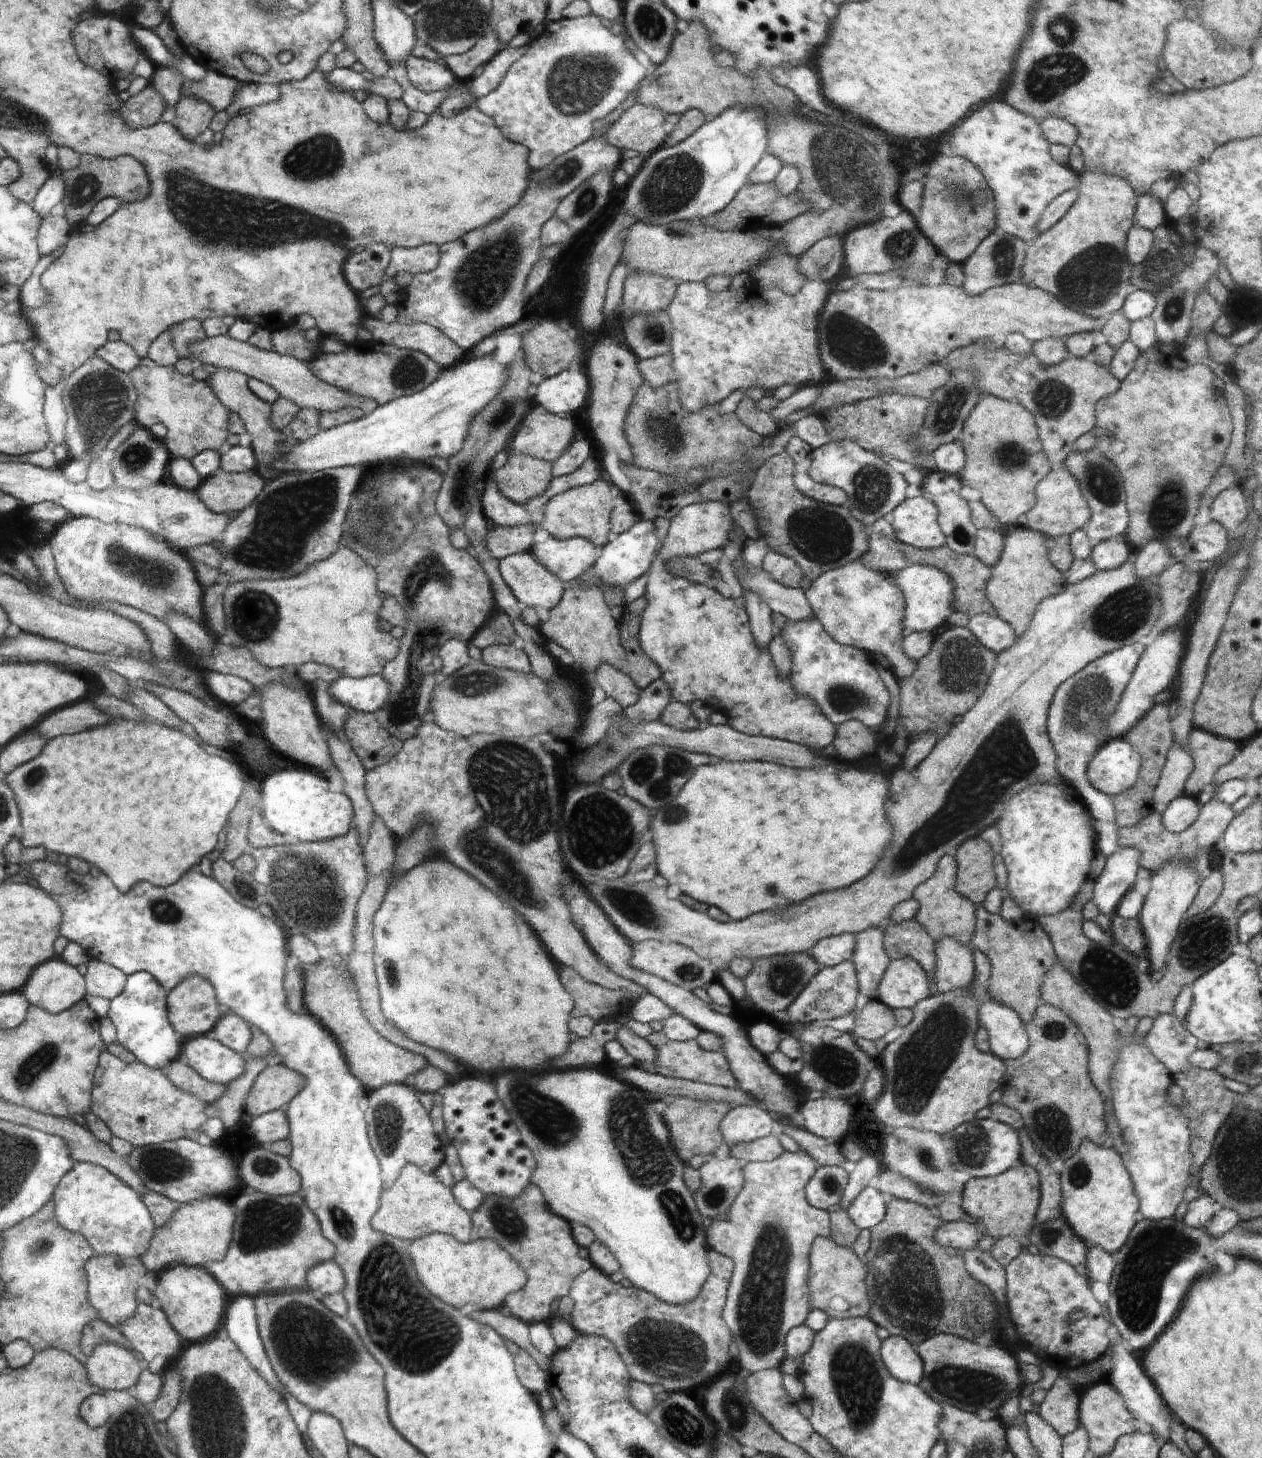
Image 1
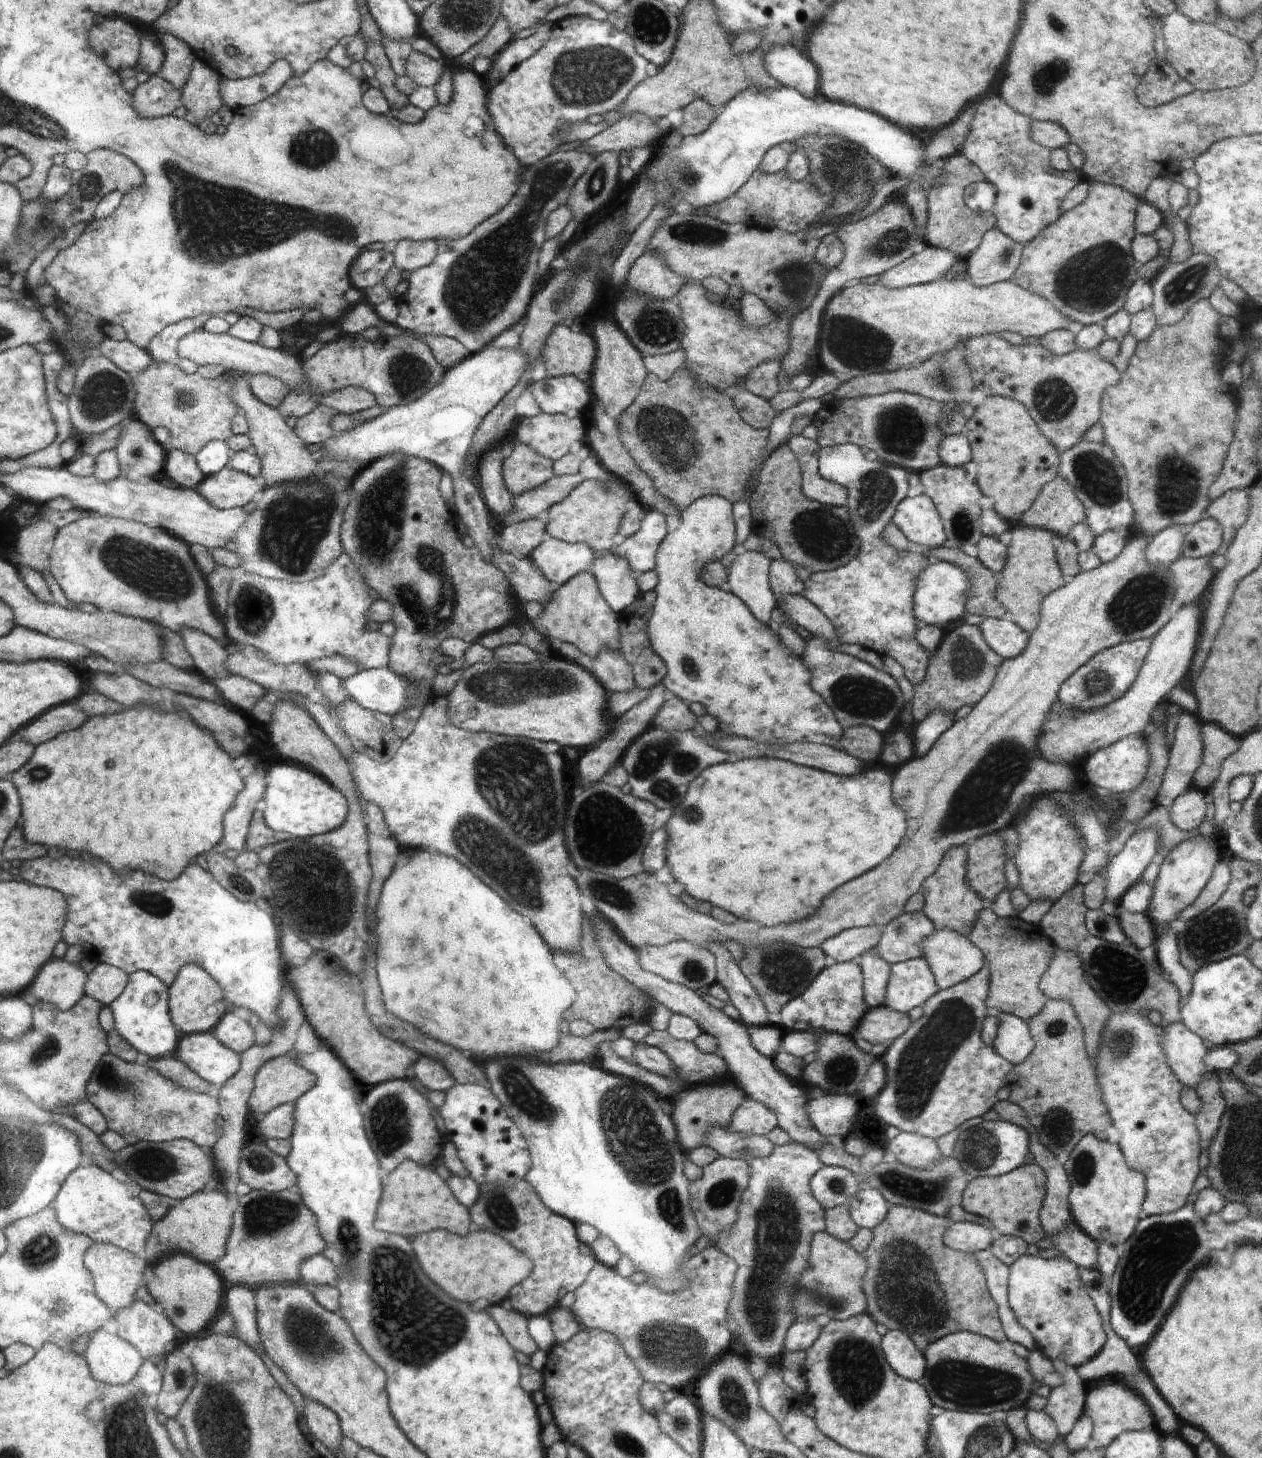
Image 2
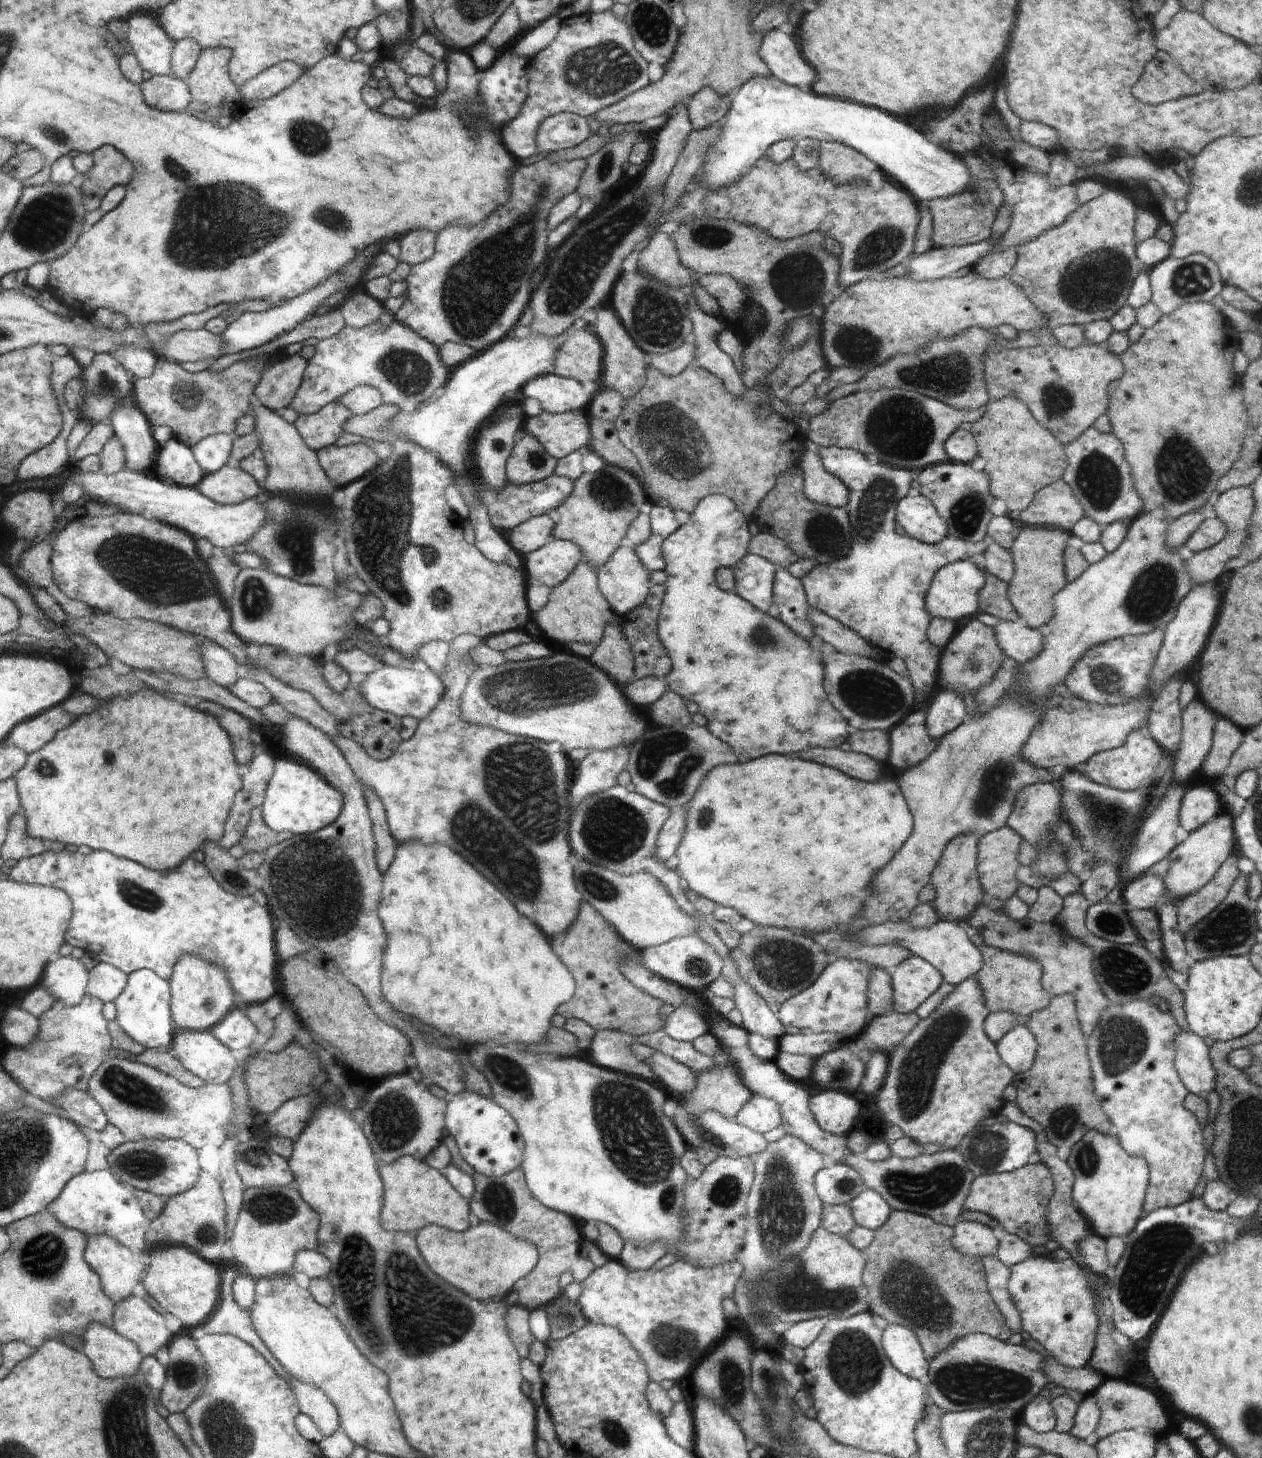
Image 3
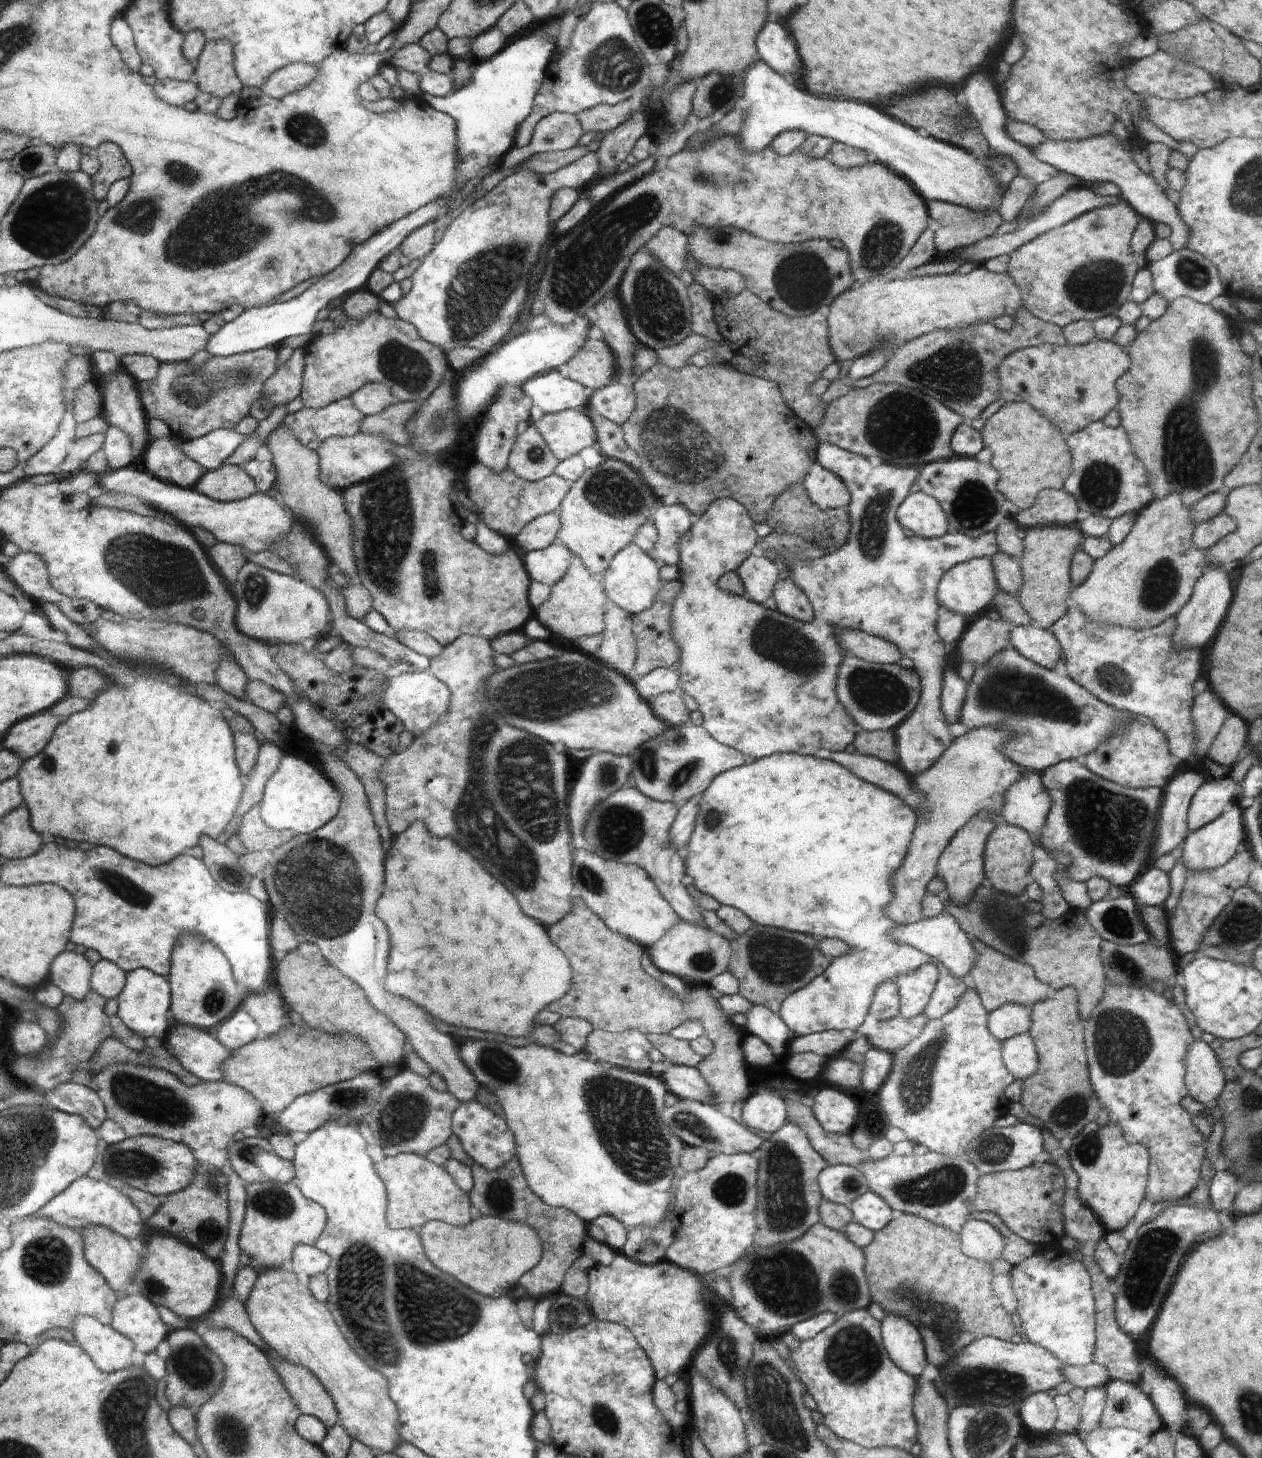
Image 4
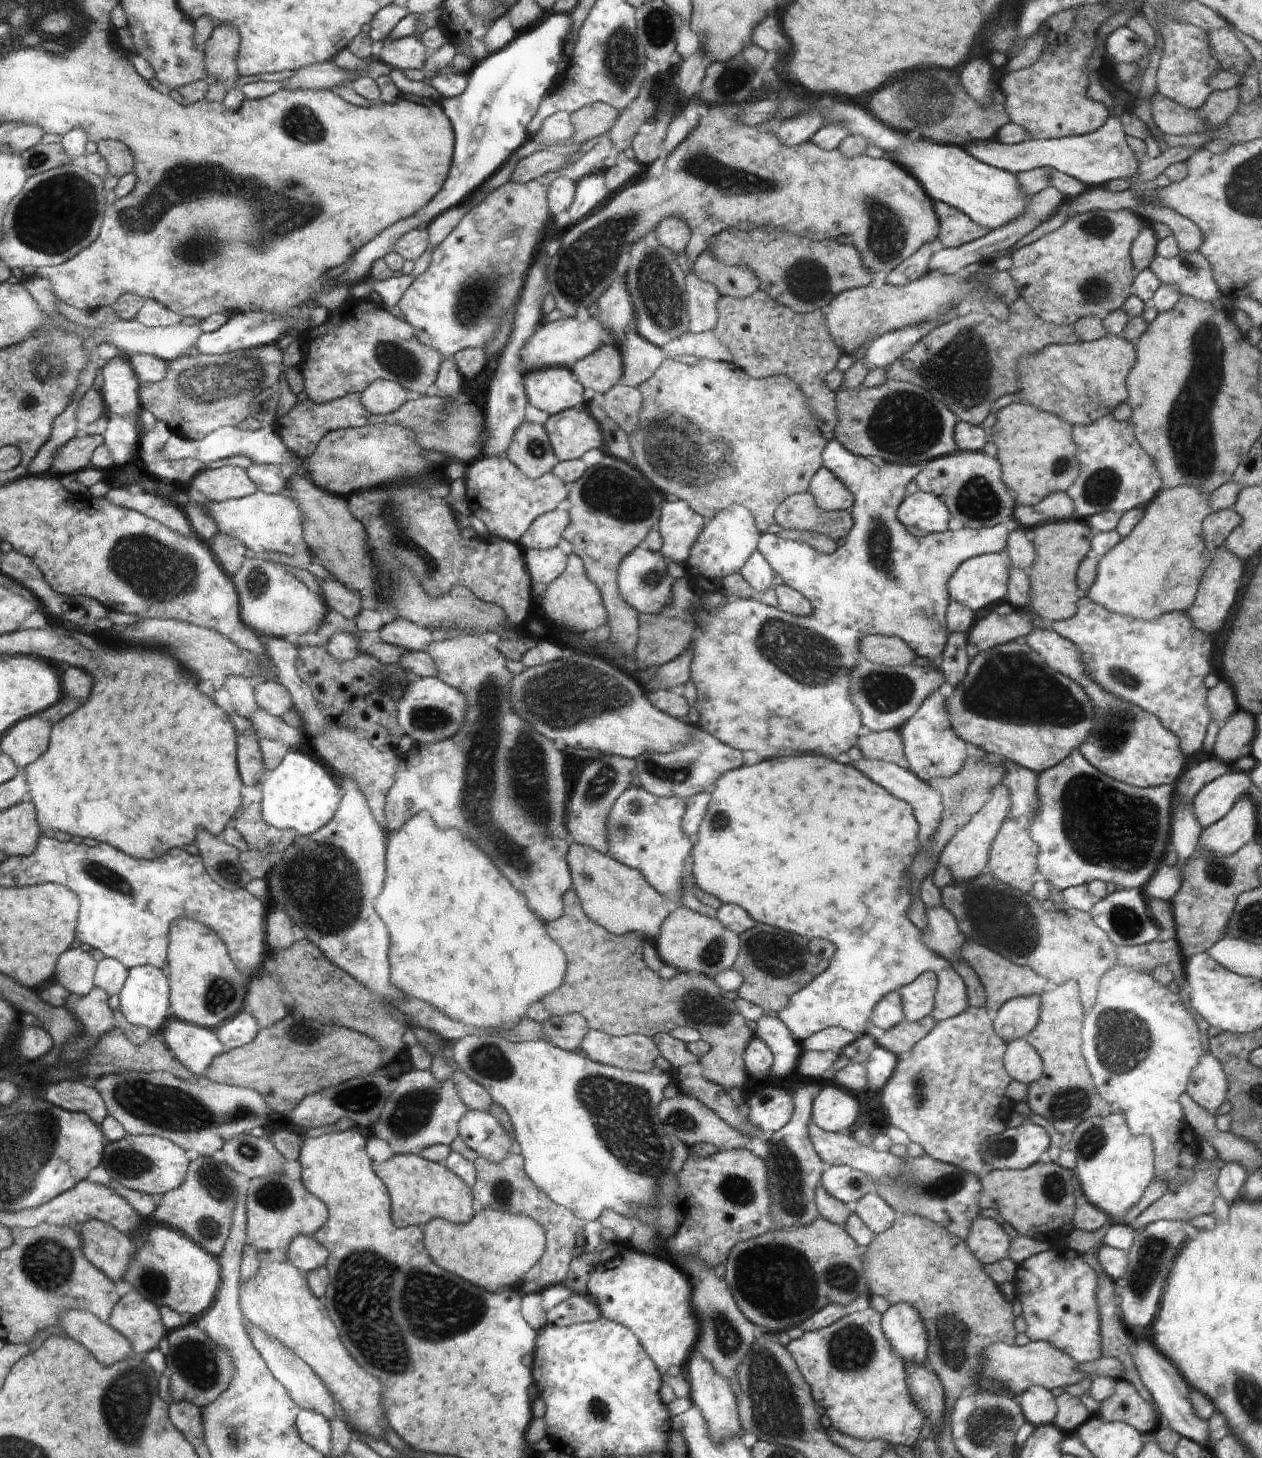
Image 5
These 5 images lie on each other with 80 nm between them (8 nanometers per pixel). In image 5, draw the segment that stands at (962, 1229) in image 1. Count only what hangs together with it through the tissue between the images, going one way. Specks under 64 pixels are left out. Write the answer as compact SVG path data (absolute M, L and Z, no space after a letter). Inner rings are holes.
M979 1216L973 1220L965 1243L983 1265L994 1264L1009 1258L1011 1236L993 1218Z

